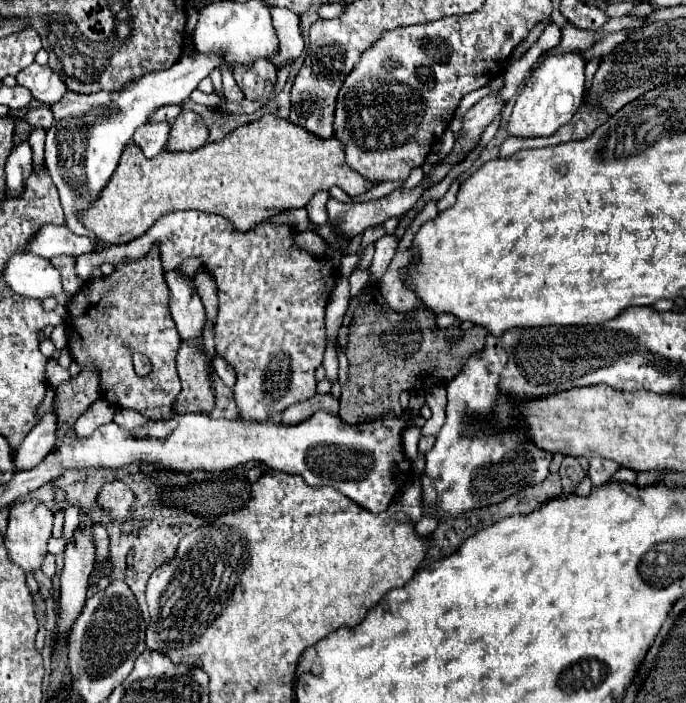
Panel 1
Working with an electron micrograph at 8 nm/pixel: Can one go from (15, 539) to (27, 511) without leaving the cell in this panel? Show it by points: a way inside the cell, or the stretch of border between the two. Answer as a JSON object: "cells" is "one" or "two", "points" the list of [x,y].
{"cells":"one","points":[[23,526]]}

